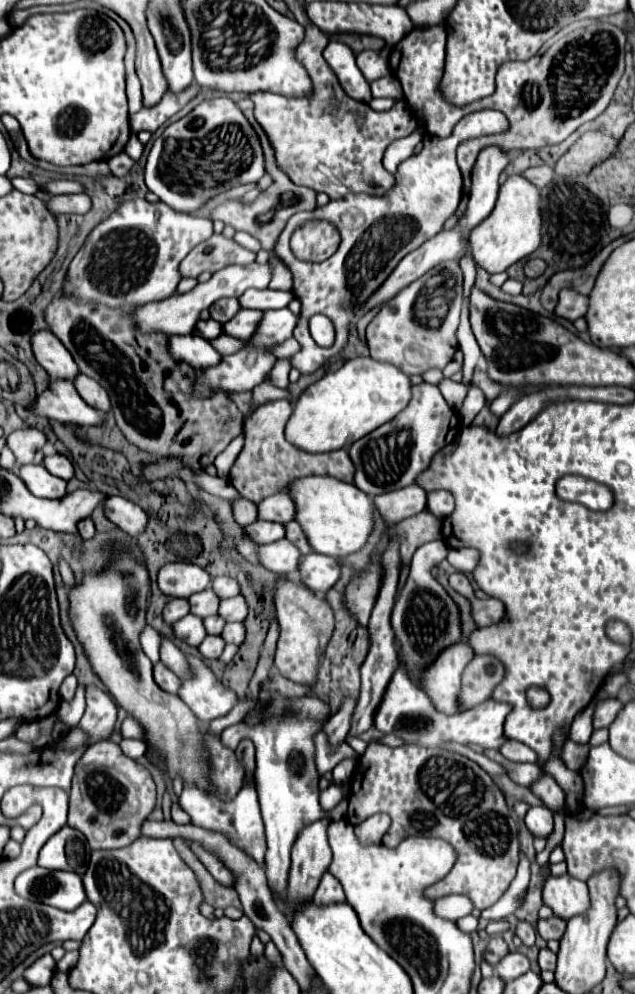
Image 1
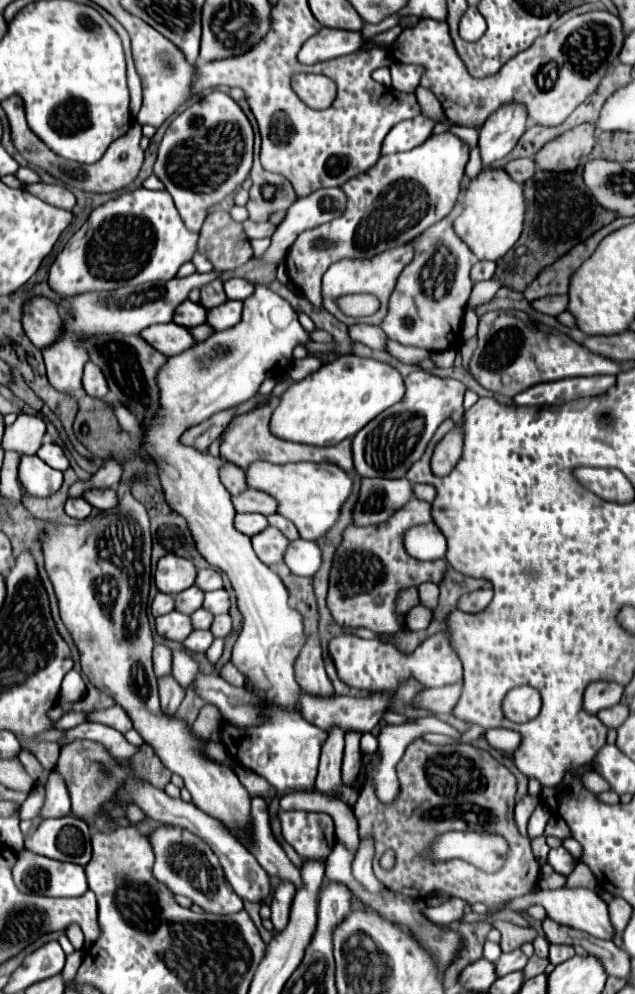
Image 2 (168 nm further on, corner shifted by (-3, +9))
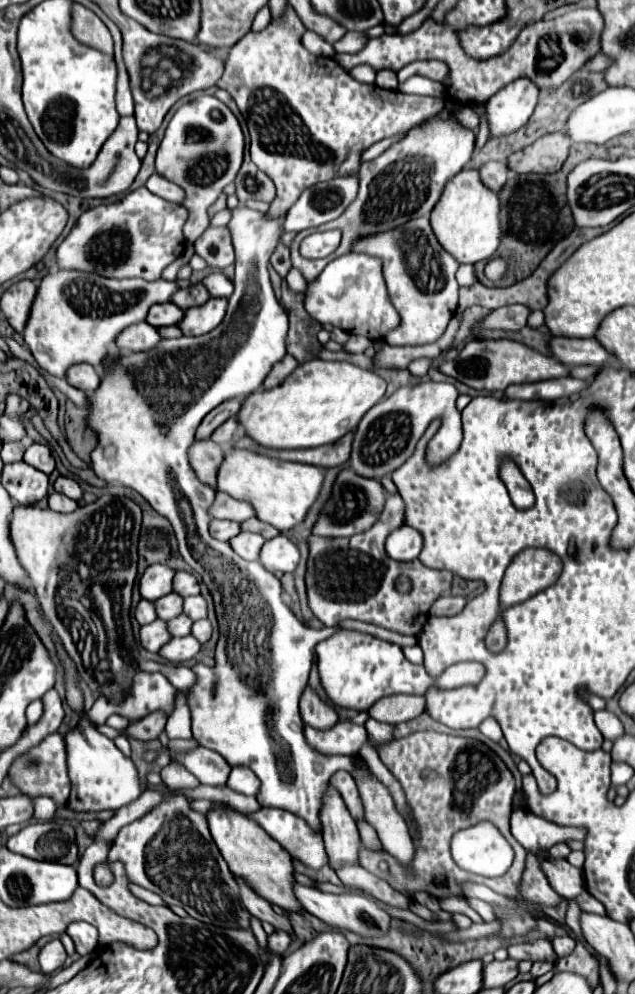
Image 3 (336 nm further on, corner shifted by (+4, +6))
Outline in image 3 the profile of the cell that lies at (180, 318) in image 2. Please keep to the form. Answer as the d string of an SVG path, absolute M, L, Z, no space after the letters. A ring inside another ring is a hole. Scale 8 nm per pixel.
M157 303L149 309L149 315L145 317L145 321L153 327L167 327L167 325L175 325L179 323L183 317L183 311L175 305L175 303Z

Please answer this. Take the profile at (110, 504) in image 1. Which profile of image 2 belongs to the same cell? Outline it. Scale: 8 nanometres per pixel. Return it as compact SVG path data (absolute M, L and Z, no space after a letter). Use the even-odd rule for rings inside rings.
M112 488L86 492L86 494L84 494L84 500L90 502L90 504L92 504L94 508L98 508L98 510L112 510L112 508L118 508L118 504L120 504L118 494L116 494L116 490L112 490Z

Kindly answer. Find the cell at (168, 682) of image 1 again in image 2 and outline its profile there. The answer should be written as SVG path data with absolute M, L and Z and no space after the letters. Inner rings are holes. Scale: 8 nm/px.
M170 674L158 678L158 688L160 688L160 704L162 704L164 712L166 714L176 712L178 706L180 706L180 702L184 700L186 690Z

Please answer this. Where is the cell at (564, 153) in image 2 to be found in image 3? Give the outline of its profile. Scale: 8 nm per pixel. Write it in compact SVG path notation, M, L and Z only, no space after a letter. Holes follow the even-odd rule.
M549 133L513 155L507 165L515 173L555 173L569 155L571 141L563 133Z

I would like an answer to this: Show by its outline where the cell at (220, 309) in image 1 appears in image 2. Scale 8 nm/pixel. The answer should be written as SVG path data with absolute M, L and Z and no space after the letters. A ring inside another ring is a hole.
M214 280L214 282L206 284L206 286L200 290L200 294L202 294L200 304L202 304L206 310L212 310L212 308L216 308L216 306L220 306L220 304L224 304L224 302L228 300L228 298L226 298L226 292L224 292L224 282L222 282L222 280Z

